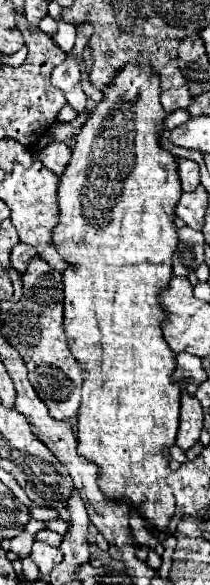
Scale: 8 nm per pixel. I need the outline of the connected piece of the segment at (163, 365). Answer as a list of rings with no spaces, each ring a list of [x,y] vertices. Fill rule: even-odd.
[[[127,63],[123,69],[115,73],[115,79],[103,87],[103,99],[95,105],[95,109],[89,113],[85,125],[81,127],[73,155],[69,165],[65,167],[63,175],[59,177],[59,187],[57,187],[57,199],[59,199],[59,223],[53,229],[53,245],[57,253],[69,263],[69,267],[63,271],[63,285],[65,285],[65,333],[71,345],[71,353],[75,359],[79,359],[79,365],[83,369],[83,401],[79,407],[79,417],[77,417],[77,453],[85,457],[87,461],[95,463],[99,467],[99,479],[97,485],[101,493],[115,503],[129,503],[131,507],[137,509],[137,513],[149,523],[153,529],[167,533],[169,523],[175,515],[175,497],[171,487],[167,485],[167,475],[171,473],[169,469],[169,447],[175,443],[177,427],[179,427],[179,411],[181,411],[181,385],[173,381],[173,371],[175,371],[175,353],[163,339],[161,331],[161,319],[163,311],[161,305],[157,303],[157,295],[161,289],[165,289],[173,277],[173,267],[171,259],[177,247],[177,227],[175,227],[175,205],[183,193],[181,189],[181,179],[179,179],[179,167],[177,167],[177,157],[163,149],[161,145],[161,135],[163,135],[163,125],[167,119],[167,113],[159,101],[161,95],[161,79],[157,71],[151,65],[141,65],[141,63]],[[87,215],[109,215],[103,225],[97,225],[93,219]]]

